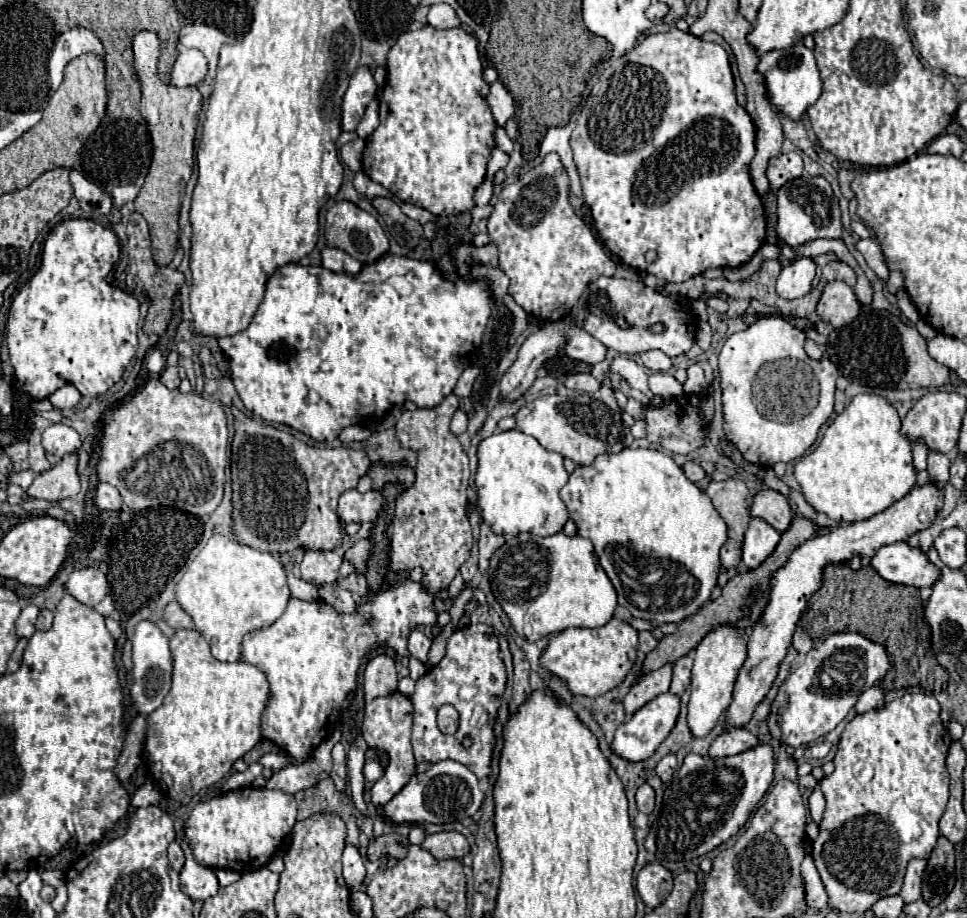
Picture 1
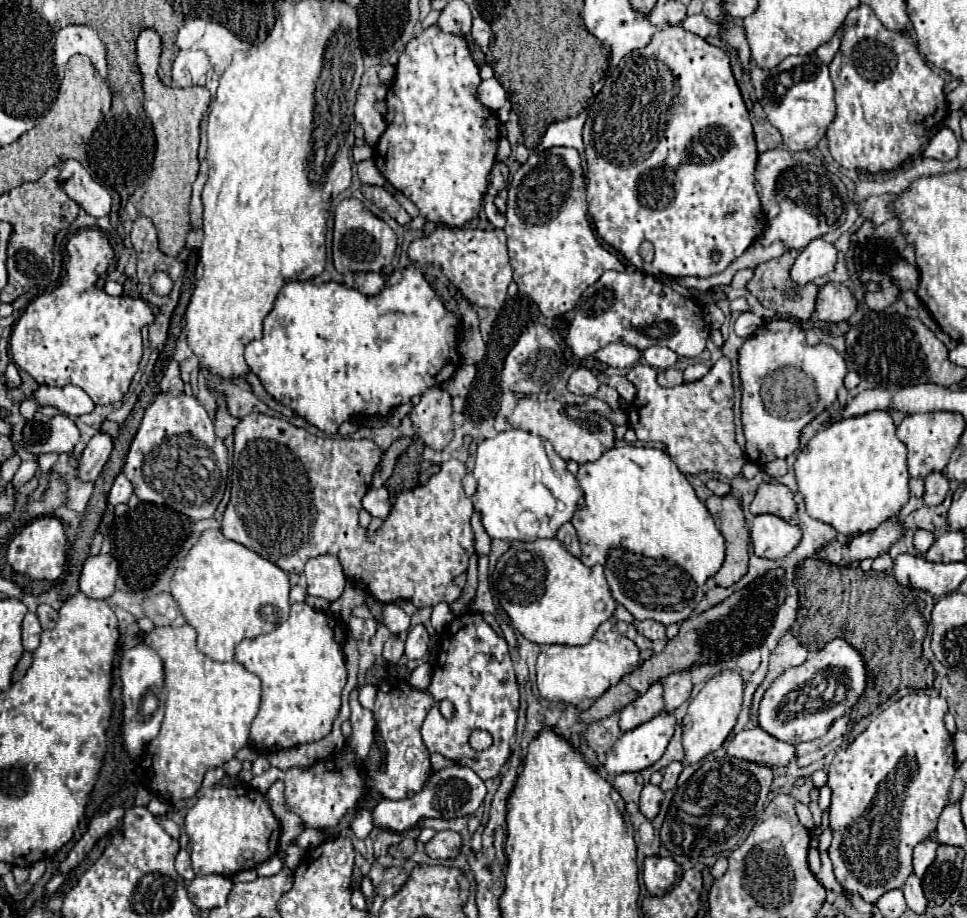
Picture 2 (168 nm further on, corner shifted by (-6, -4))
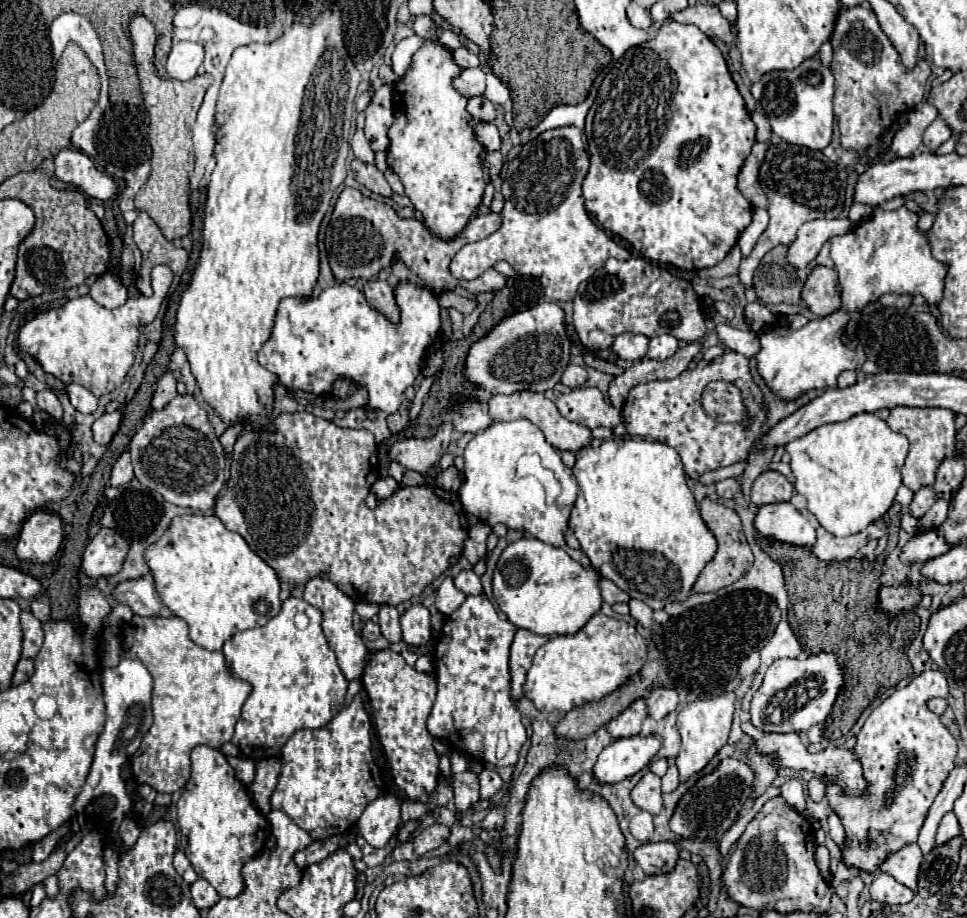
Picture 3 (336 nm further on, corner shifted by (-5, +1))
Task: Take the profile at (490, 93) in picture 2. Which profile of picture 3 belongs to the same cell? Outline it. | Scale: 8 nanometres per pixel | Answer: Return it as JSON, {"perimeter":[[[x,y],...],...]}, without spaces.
{"perimeter":[[[464,69],[458,81],[454,81],[454,89],[464,97],[482,97],[486,91],[486,73],[482,69]]]}

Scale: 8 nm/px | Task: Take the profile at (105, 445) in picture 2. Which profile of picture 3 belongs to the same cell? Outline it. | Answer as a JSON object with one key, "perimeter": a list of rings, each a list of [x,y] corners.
{"perimeter":[[[114,411],[114,413],[104,413],[100,419],[94,421],[92,433],[94,433],[94,441],[98,445],[108,445],[112,441],[114,433],[120,427],[120,417],[122,417],[122,413]]]}

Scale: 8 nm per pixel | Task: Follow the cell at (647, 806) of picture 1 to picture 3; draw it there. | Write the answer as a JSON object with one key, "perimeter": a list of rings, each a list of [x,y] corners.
{"perimeter":[[[648,771],[640,781],[638,785],[632,789],[632,801],[652,813],[652,815],[658,815],[662,811],[662,791],[660,791],[660,777],[656,777],[652,771]]]}

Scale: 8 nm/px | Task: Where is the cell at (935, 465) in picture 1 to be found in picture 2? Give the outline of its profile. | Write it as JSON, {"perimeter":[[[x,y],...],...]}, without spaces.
{"perimeter":[[[933,472],[925,478],[923,504],[925,506],[937,506],[945,500],[947,492],[949,492],[949,480],[941,472]]]}

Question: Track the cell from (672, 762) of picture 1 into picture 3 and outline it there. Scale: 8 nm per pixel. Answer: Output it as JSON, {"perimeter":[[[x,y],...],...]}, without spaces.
{"perimeter":[[[672,763],[672,765],[668,767],[668,771],[666,771],[666,775],[662,777],[662,791],[664,791],[664,793],[670,793],[670,791],[674,791],[674,789],[678,787],[678,783],[680,783],[678,769],[676,769],[676,765]]]}

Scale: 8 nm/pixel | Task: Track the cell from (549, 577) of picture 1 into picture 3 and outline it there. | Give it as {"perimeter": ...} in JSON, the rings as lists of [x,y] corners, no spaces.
{"perimeter":[[[522,537],[502,551],[494,571],[494,597],[510,623],[546,637],[578,633],[602,607],[598,571],[532,537]]]}

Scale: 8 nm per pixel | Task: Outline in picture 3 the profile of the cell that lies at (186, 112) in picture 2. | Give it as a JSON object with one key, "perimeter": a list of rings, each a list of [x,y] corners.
{"perimeter":[[[138,15],[130,21],[130,39],[134,43],[134,59],[140,77],[140,89],[144,97],[144,107],[150,113],[150,147],[152,147],[152,173],[144,187],[136,193],[134,205],[138,211],[146,211],[154,223],[160,227],[162,235],[168,241],[182,239],[190,233],[190,207],[188,207],[188,171],[186,163],[192,157],[192,125],[196,121],[196,113],[202,105],[204,93],[212,81],[210,75],[196,75],[190,81],[172,81],[160,79],[154,71],[154,43],[156,33],[154,25]]]}

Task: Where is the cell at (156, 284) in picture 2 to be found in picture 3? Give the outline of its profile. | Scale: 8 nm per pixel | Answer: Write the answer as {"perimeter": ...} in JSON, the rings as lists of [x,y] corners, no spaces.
{"perimeter":[[[162,264],[155,266],[151,272],[152,297],[143,295],[136,298],[130,297],[118,309],[106,309],[106,307],[98,305],[90,295],[84,295],[84,297],[68,301],[62,307],[38,313],[36,317],[32,317],[30,321],[26,321],[20,327],[20,333],[18,333],[20,353],[30,355],[46,373],[58,377],[64,385],[78,383],[78,385],[86,387],[88,391],[92,391],[96,397],[112,393],[114,389],[118,389],[122,385],[126,373],[130,371],[130,367],[136,359],[140,325],[142,323],[152,323],[156,319],[156,315],[160,311],[160,303],[168,296],[173,277],[173,272],[168,266]]]}

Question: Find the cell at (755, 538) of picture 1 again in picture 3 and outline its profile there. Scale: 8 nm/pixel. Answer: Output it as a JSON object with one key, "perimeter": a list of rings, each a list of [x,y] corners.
{"perimeter":[[[772,503],[758,507],[754,527],[772,541],[800,547],[810,547],[816,543],[814,523],[810,523],[808,517],[796,511],[790,503]]]}

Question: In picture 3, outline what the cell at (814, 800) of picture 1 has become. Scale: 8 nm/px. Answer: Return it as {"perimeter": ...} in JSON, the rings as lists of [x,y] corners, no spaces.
{"perimeter":[[[820,845],[816,849],[816,865],[818,865],[822,877],[828,881],[828,877],[830,877],[830,853],[828,853],[826,845]]]}

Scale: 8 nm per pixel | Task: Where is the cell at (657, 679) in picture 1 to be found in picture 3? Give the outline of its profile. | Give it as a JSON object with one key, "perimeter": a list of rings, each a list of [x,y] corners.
{"perimeter":[[[636,699],[628,709],[624,709],[618,717],[614,717],[606,729],[608,733],[618,739],[618,737],[632,737],[640,733],[640,727],[644,723],[644,719],[648,717],[648,707],[646,707],[646,699]]]}

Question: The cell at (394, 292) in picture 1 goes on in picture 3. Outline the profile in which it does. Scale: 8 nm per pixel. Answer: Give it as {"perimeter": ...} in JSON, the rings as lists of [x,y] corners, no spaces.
{"perimeter":[[[410,281],[398,283],[394,289],[396,305],[400,311],[398,321],[390,321],[384,313],[370,307],[356,287],[348,283],[336,283],[326,287],[318,297],[286,297],[280,301],[276,311],[276,323],[272,327],[270,339],[258,351],[258,361],[270,373],[278,377],[278,383],[294,389],[294,391],[308,391],[316,397],[326,395],[332,391],[332,385],[346,377],[356,387],[368,389],[368,405],[373,409],[382,409],[386,413],[396,413],[406,387],[414,385],[416,377],[420,375],[420,365],[424,363],[426,351],[434,345],[440,333],[440,305],[428,287],[414,285]]]}

